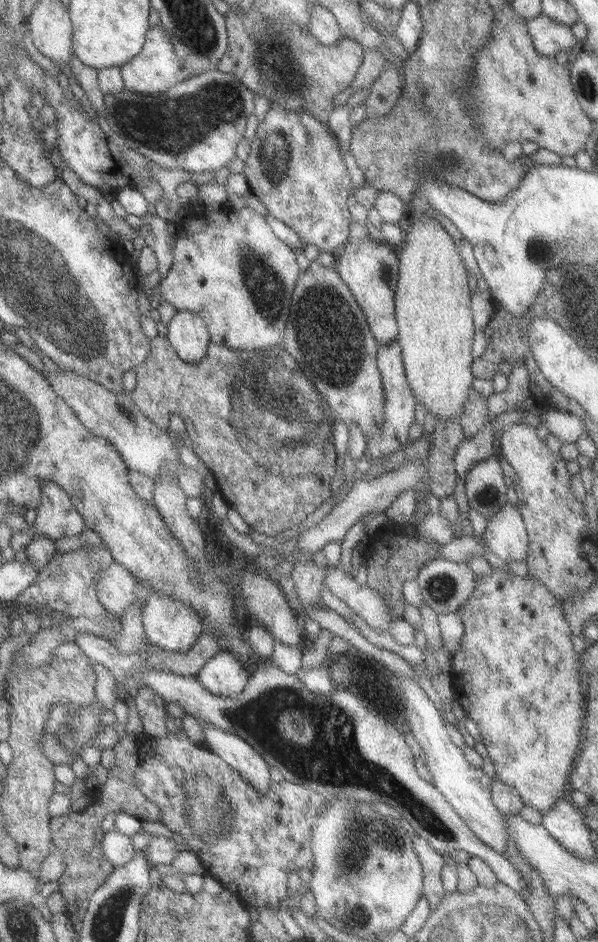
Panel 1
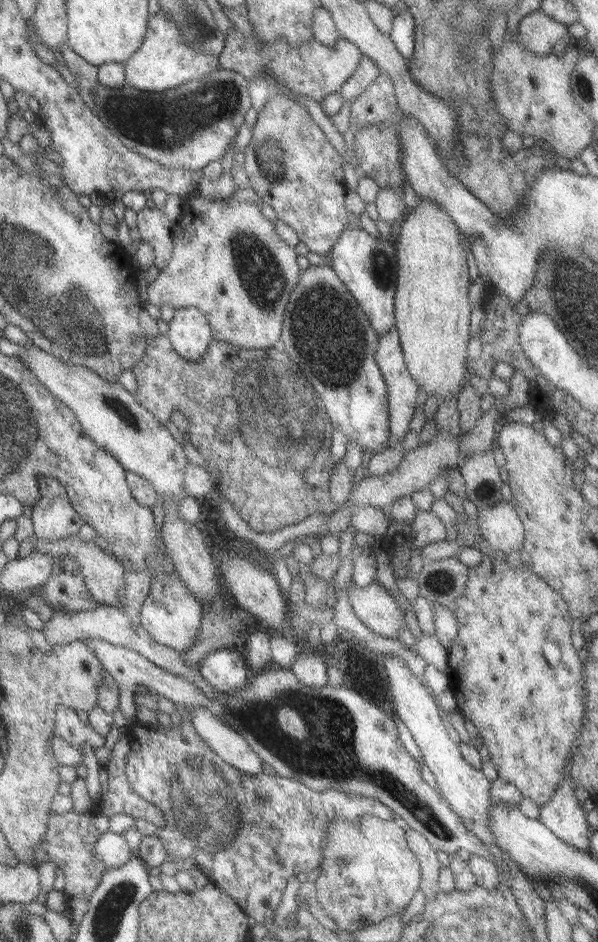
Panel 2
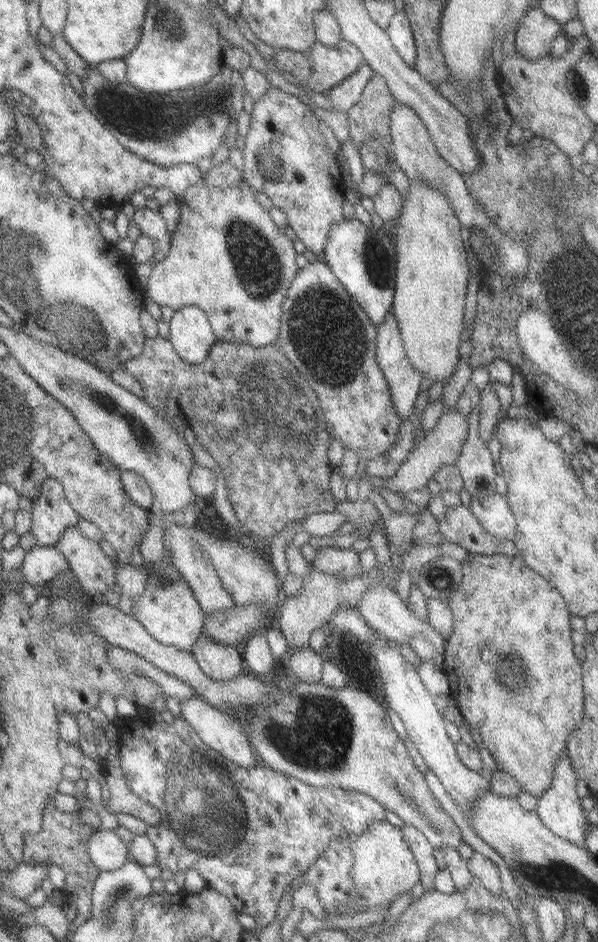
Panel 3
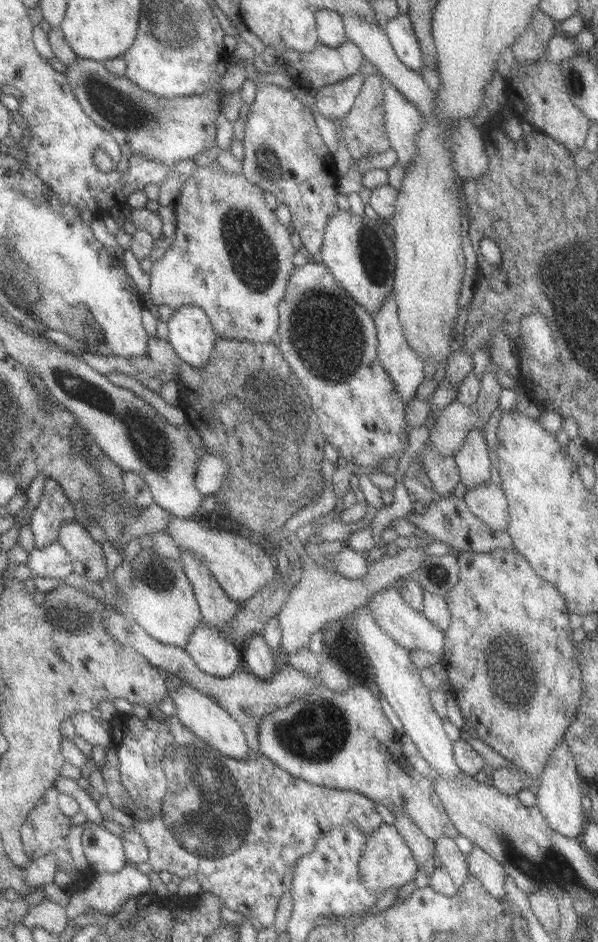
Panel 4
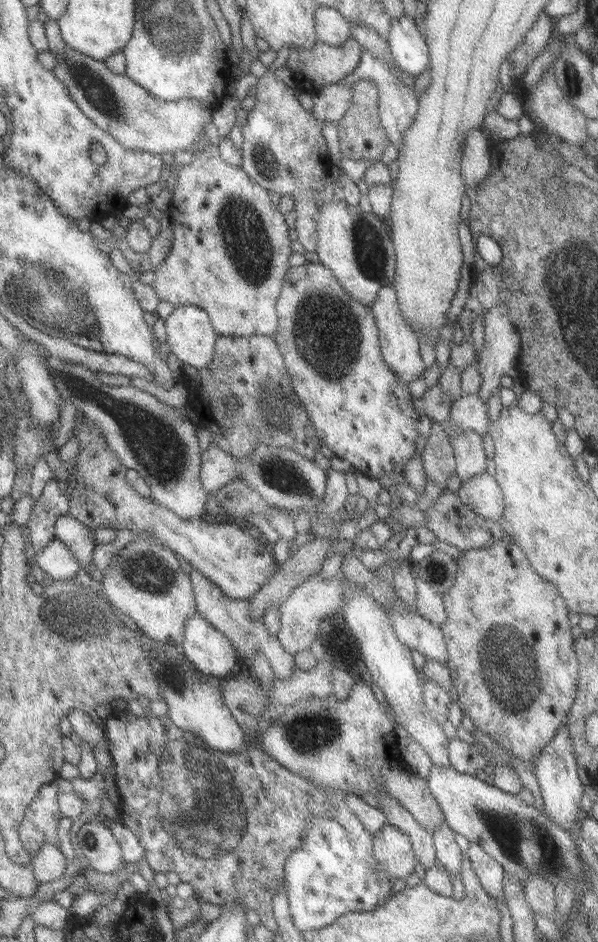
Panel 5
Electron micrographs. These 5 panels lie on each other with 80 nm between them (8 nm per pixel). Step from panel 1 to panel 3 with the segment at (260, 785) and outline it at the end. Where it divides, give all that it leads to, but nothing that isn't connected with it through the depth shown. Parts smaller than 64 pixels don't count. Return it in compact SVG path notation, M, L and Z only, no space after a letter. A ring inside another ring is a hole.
M199 696L191 697L187 701L179 701L179 706L181 718L189 724L189 727L194 731L194 734L203 745L207 745L235 766L253 768L256 765L253 750L249 746L247 739L245 739L241 726L235 720L231 719L225 711L213 708Z

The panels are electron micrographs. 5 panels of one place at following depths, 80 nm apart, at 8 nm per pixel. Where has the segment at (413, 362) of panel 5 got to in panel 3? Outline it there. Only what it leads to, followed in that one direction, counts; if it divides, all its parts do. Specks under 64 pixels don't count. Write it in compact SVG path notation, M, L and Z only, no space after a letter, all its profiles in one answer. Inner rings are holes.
M392 311L387 313L387 319L385 319L381 325L377 325L374 353L375 360L377 361L381 372L384 374L384 379L388 386L390 401L392 402L394 412L396 412L396 417L400 424L412 413L422 377L416 370L413 370L413 367L407 360Z

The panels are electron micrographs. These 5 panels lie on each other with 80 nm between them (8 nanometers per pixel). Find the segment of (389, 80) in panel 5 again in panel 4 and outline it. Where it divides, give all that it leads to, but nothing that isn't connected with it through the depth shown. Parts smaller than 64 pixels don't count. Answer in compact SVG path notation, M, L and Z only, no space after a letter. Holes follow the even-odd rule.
M366 60L357 73L363 76L377 75L382 82L382 109L384 131L389 146L397 156L397 162L405 170L416 158L416 134L420 131L422 118L420 112L403 98Z

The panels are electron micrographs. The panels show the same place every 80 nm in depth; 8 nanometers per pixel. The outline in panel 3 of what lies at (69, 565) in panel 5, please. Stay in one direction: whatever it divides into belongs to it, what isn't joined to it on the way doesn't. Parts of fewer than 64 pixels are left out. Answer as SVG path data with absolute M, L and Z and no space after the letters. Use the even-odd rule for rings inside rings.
M35 546L25 553L16 569L21 574L21 582L34 587L63 574L69 568L62 554L53 546Z

